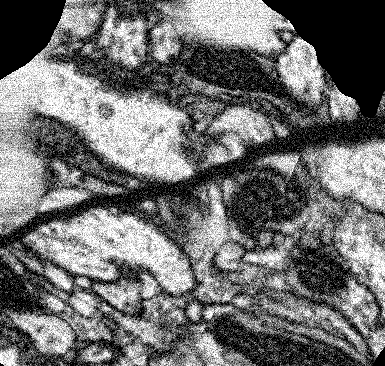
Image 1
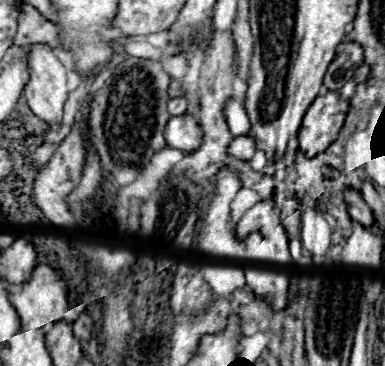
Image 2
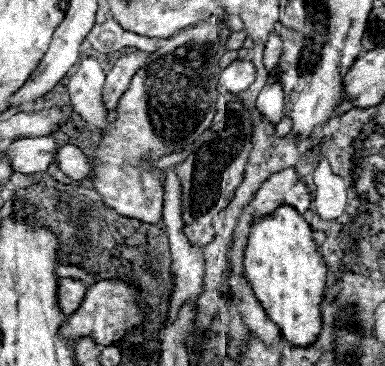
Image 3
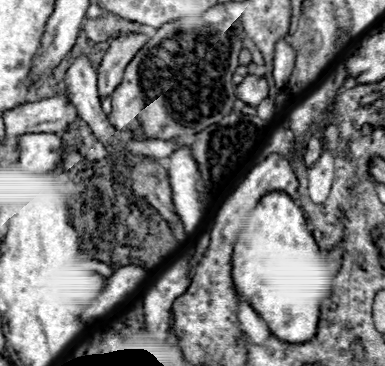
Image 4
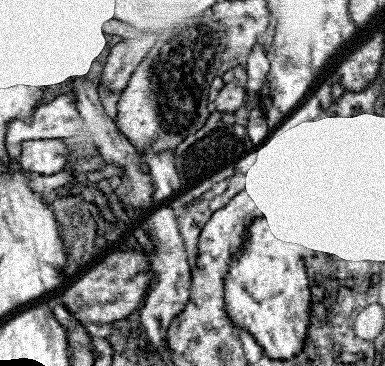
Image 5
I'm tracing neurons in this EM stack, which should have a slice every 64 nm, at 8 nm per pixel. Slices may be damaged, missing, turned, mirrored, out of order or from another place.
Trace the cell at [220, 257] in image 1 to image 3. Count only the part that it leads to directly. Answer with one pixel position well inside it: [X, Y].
[237, 78]

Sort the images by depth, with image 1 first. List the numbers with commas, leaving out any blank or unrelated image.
1, 2, 3, 4, 5

